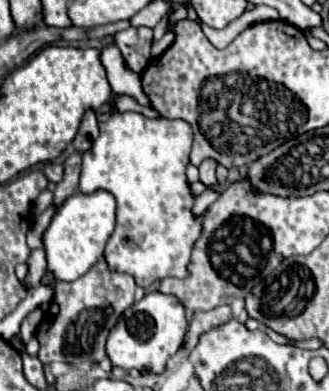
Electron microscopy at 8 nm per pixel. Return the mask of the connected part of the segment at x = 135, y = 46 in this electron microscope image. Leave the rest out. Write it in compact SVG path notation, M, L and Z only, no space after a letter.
M147 26L127 28L127 30L115 34L117 48L121 50L123 58L129 60L129 68L135 74L141 74L149 66L151 40L153 40L153 30Z

